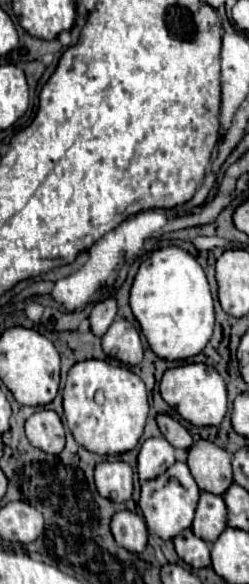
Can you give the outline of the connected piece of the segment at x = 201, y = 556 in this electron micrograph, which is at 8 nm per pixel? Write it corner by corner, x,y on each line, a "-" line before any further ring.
184,530
184,534
178,534
174,538
174,546
178,556
192,568
210,566
210,546
204,540
196,538
192,530

